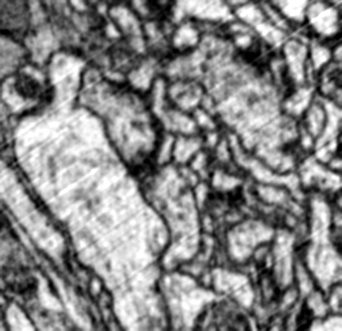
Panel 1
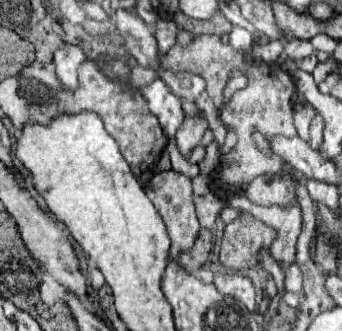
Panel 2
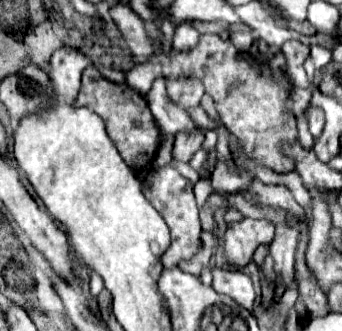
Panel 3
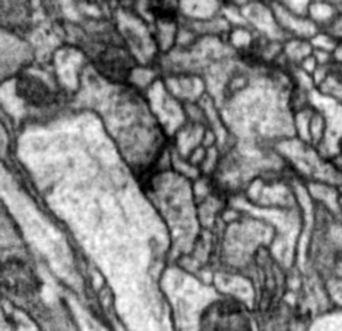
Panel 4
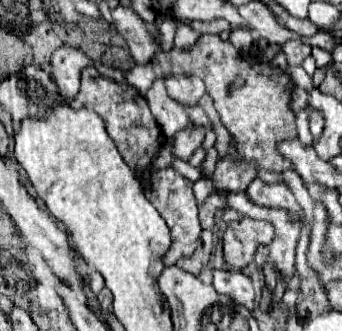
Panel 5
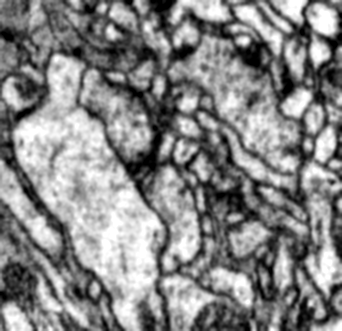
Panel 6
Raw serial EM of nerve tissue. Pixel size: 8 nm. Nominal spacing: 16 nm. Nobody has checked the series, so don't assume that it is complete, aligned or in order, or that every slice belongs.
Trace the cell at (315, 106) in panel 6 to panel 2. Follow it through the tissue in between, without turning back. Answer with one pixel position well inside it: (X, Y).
(317, 128)

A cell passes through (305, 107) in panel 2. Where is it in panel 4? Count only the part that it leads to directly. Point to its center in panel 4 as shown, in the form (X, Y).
(303, 117)

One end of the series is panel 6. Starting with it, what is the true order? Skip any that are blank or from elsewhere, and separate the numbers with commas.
6, 1, 3, 5, 4, 2

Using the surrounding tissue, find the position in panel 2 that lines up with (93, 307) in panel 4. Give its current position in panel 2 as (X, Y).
(93, 307)

